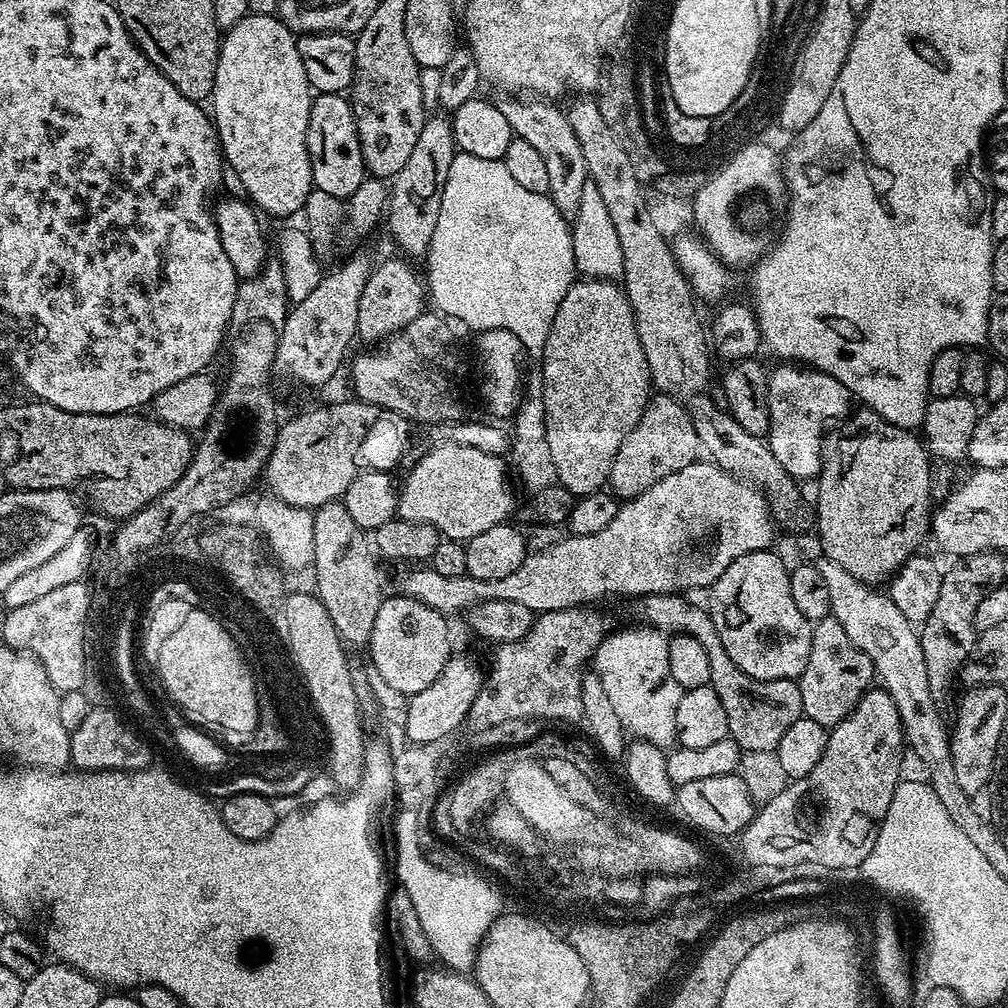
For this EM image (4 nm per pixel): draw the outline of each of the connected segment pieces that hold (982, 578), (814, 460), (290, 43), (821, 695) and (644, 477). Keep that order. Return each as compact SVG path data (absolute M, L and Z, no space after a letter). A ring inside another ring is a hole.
M983 552L957 557L952 564L941 575L938 599L921 631L923 656L928 662L930 682L937 691L949 686L971 656L978 635L974 622L976 610L987 593L1003 585L1007 561L999 553Z
M780 362L775 365L777 368L767 373L768 378L768 406L769 406L769 430L766 435L766 441L770 450L773 451L774 457L778 458L778 461L782 462L782 467L789 474L792 475L793 479L797 482L804 482L804 480L815 481L819 477L820 470L824 466L824 437L826 435L826 428L824 429L824 423L827 420L831 422L840 422L845 419L853 411L854 408L854 397L850 390L846 390L846 386L842 386L842 382L838 382L838 378L834 378L830 374L820 372L816 368L810 368L807 366L801 366L795 362Z
M247 15L241 18L233 28L227 29L223 33L220 41L220 57L218 58L218 66L216 67L216 77L214 78L214 86L212 87L212 95L210 97L211 115L214 117L216 126L216 134L220 138L220 146L222 155L226 161L227 167L234 175L240 179L240 184L244 187L243 195L261 213L269 212L272 216L292 216L301 211L306 202L306 198L312 193L312 171L310 170L310 154L306 150L306 126L310 122L310 106L314 99L314 93L306 78L306 66L302 66L302 58L298 54L298 46L296 45L297 37L287 26L282 23L276 16L254 16Z
M827 616L824 620L815 621L812 629L812 650L810 652L810 667L801 674L799 678L800 693L802 694L802 706L804 707L804 716L807 719L818 722L826 729L832 727L838 722L842 722L858 706L858 702L863 698L865 692L869 691L867 667L864 668L843 668L836 664L840 656L857 655L854 642L846 638L846 630L834 617ZM832 663L829 668L823 668L820 664Z
M653 395L643 411L638 425L626 434L625 441L618 448L608 475L608 486L619 499L632 499L660 482L669 474L677 473L683 467L696 462L701 444L688 416L680 403L666 395Z

